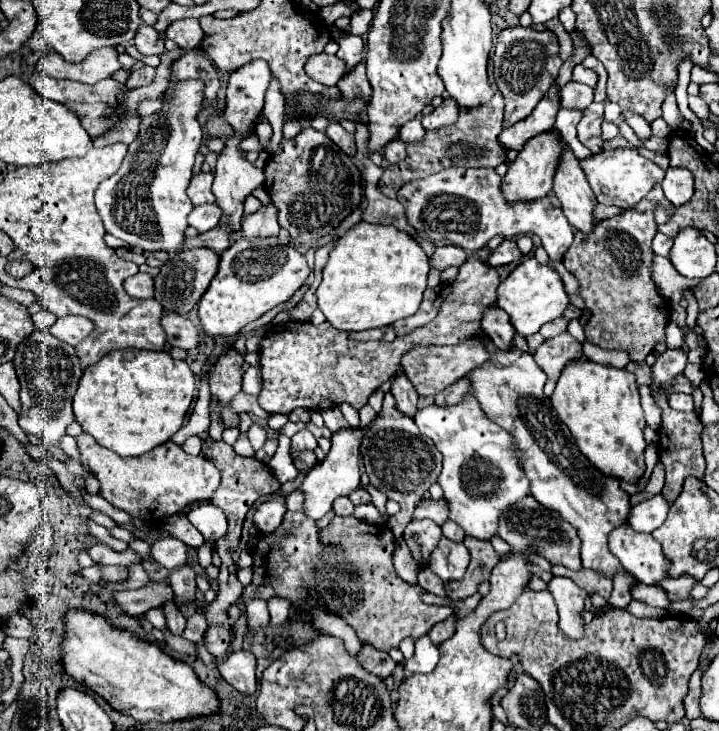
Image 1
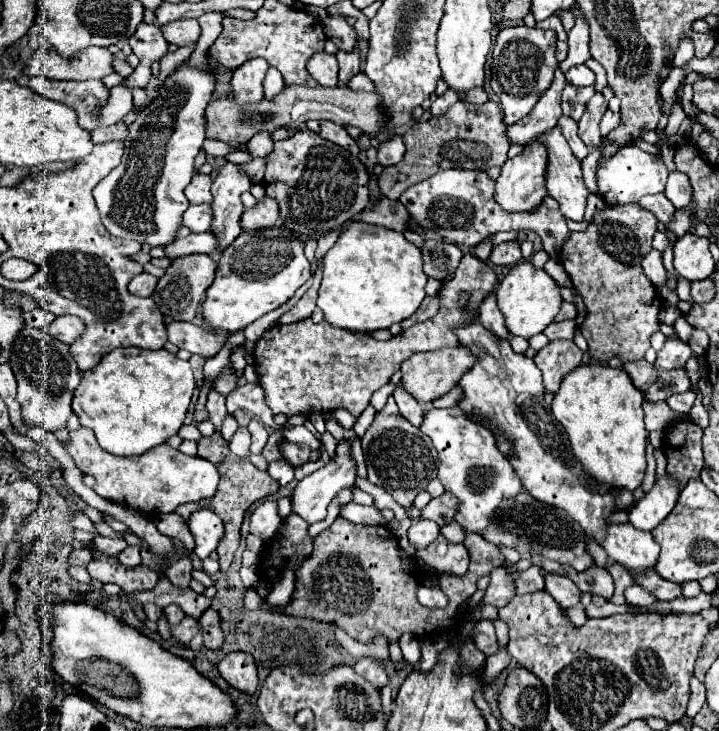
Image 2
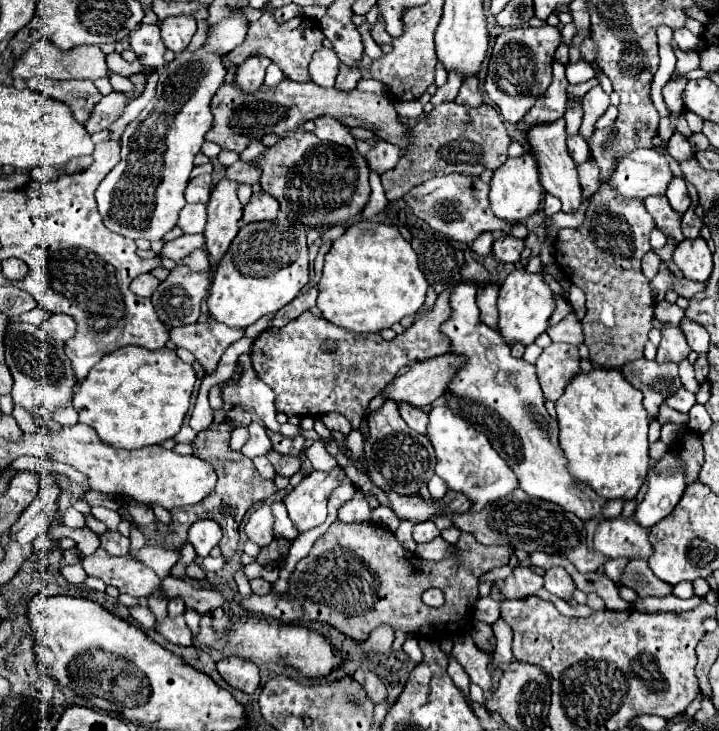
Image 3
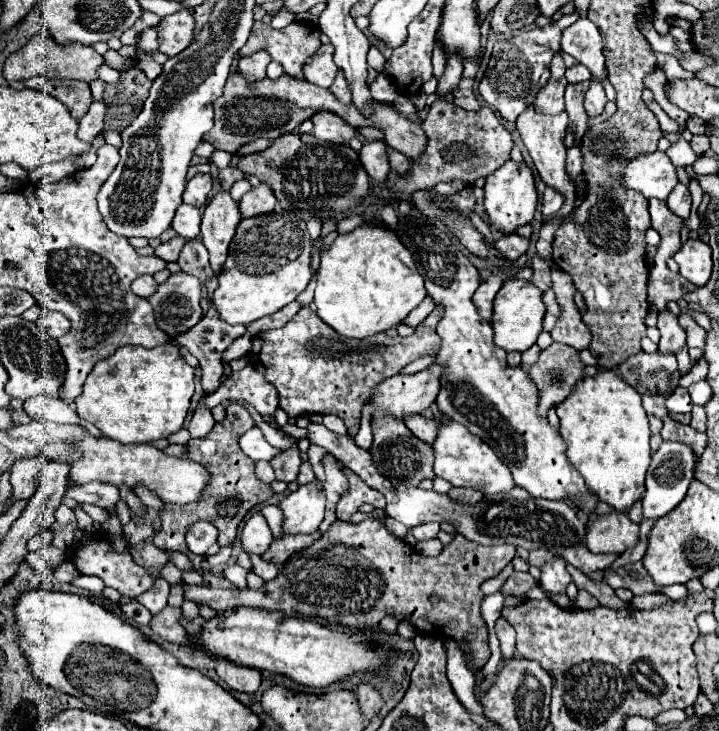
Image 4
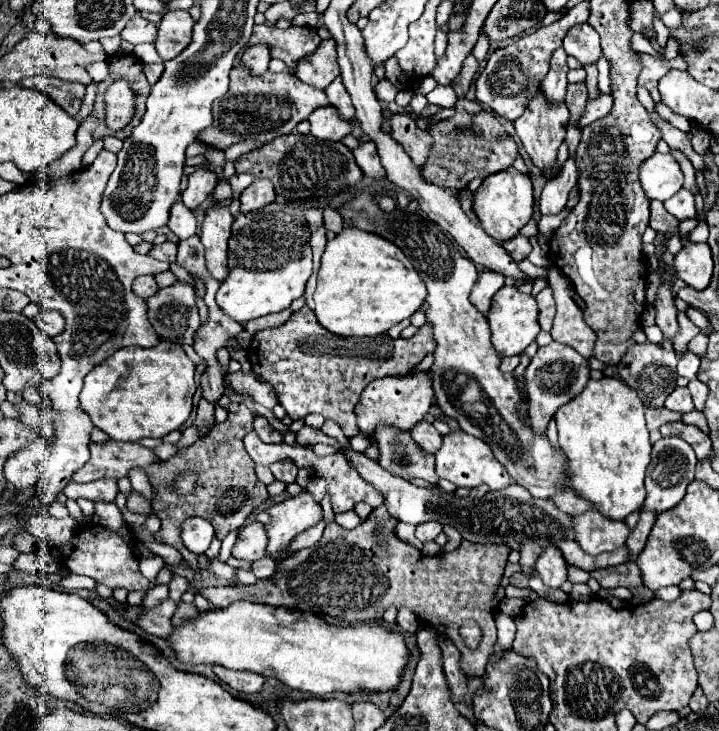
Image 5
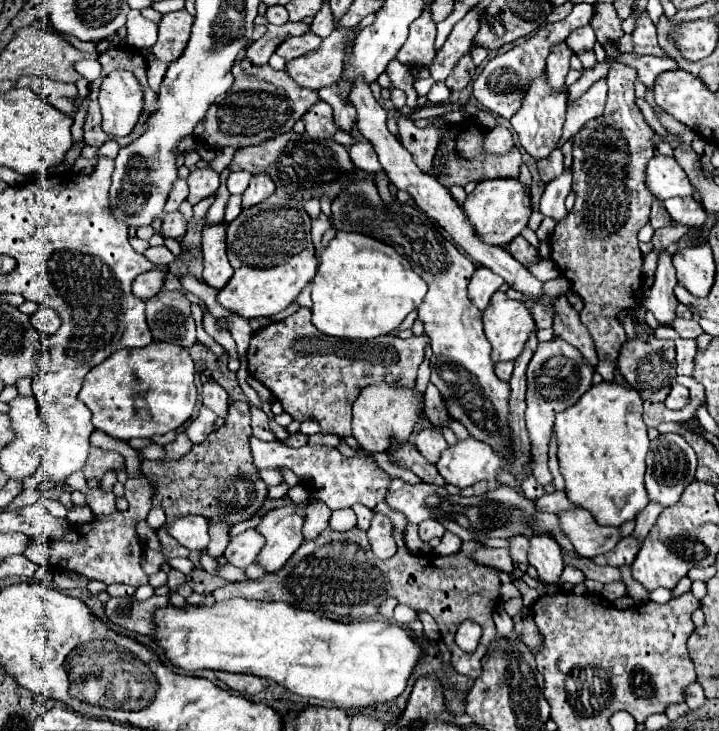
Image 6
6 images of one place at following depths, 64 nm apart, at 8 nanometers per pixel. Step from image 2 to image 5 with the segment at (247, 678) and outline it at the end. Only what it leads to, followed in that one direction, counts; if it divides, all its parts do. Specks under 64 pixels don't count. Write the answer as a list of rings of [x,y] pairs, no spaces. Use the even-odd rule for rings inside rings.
[[[218,664],[212,670],[222,682],[226,682],[230,688],[234,688],[236,692],[242,692],[242,694],[256,694],[264,684],[264,676],[260,676],[256,672],[230,670],[230,668],[224,668]]]

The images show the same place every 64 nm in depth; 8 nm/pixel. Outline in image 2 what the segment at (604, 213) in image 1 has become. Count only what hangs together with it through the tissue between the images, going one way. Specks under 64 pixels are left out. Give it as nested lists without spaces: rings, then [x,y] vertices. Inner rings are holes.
[[[590,194],[590,198],[588,198],[588,206],[586,206],[586,222],[590,222],[590,218],[594,218],[598,212],[602,212],[602,210],[606,210],[606,204],[604,204],[604,200],[600,200],[596,194]]]

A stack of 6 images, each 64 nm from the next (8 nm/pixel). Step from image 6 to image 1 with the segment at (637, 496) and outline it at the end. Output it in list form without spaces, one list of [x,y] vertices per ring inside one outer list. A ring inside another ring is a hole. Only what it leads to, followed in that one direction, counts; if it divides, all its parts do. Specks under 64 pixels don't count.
[[[588,358],[564,368],[556,390],[550,396],[562,422],[570,428],[580,452],[604,474],[636,482],[646,470],[644,464],[644,412],[640,406],[636,376],[628,370],[598,364]]]

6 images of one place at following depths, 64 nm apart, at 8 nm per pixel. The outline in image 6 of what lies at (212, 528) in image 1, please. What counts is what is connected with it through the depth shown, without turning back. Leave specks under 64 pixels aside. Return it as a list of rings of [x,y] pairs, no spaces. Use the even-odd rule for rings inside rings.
[[[184,516],[170,526],[170,534],[188,550],[202,552],[210,542],[208,520],[204,516]]]

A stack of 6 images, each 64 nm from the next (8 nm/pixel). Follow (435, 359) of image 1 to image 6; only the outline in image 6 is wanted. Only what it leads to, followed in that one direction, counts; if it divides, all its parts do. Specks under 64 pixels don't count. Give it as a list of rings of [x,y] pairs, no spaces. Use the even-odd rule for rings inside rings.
[[[372,384],[360,392],[354,402],[354,420],[352,420],[352,436],[360,442],[364,450],[370,452],[386,452],[390,446],[390,438],[396,436],[400,440],[408,440],[414,426],[422,414],[424,396],[418,396],[416,388],[400,388],[400,384]]]

